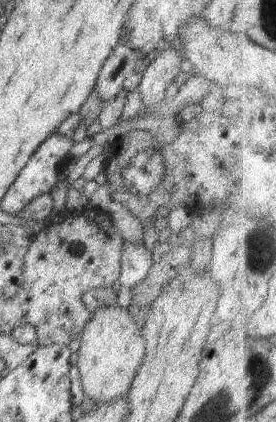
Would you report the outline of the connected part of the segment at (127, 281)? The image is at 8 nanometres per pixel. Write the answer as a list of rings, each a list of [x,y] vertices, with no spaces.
[[[123,240],[122,247],[119,280],[125,288],[132,289],[146,279],[146,275],[153,266],[153,261],[142,243],[133,244]]]

